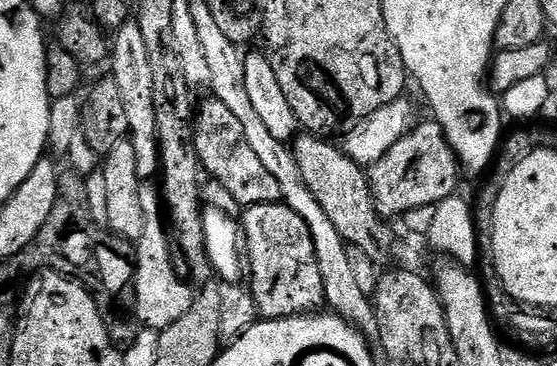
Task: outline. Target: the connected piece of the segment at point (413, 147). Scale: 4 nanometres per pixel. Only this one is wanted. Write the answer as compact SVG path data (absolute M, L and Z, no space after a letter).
M428 120L404 134L393 148L376 162L372 162L366 171L367 181L371 185L371 199L375 202L375 211L384 219L398 219L411 209L452 197L456 193L461 167L443 129L434 120Z

